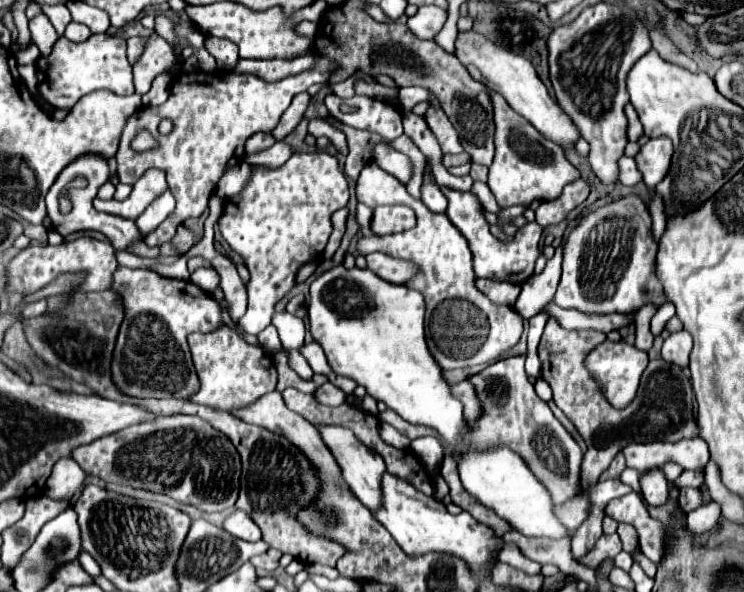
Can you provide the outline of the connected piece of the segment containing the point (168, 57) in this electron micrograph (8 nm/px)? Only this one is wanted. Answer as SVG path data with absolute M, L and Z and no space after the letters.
M151 33L143 55L133 65L135 93L145 95L149 91L155 75L165 73L165 71L173 71L175 67L177 67L177 57L173 53L173 47L165 39Z

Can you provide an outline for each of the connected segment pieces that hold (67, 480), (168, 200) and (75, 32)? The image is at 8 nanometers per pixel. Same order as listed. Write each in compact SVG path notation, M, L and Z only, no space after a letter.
M59 459L47 479L45 495L53 499L71 499L83 485L87 473L73 459Z
M167 189L163 195L159 195L147 209L143 215L139 215L137 219L137 227L141 229L143 237L153 231L161 221L167 219L167 215L175 209L175 197L171 195L171 191Z
M71 21L69 25L67 25L67 29L65 29L65 37L69 39L69 41L85 41L85 39L89 39L91 37L91 31L89 31L89 27L87 25L83 25L83 23L77 23L77 21Z

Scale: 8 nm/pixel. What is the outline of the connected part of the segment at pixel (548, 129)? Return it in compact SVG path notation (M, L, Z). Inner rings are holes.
M473 31L459 33L455 45L457 45L457 59L467 67L467 71L473 75L475 81L481 81L483 85L493 87L493 91L501 93L507 99L507 103L519 115L523 115L551 143L555 143L563 149L575 147L575 143L581 139L579 129L571 123L569 115L559 107L559 103L551 99L551 95L547 93L547 87L537 77L537 71L531 65L531 61L481 39L481 35L477 35Z

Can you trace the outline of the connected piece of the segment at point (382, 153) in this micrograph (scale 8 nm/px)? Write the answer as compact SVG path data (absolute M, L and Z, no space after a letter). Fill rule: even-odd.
M377 143L377 145L373 147L373 161L375 161L381 169L389 171L393 177L401 179L401 183L407 183L407 181L409 181L409 175L411 175L409 159L407 159L403 153L395 151L391 145L387 145L387 143Z

